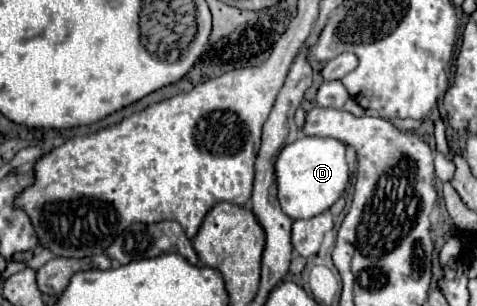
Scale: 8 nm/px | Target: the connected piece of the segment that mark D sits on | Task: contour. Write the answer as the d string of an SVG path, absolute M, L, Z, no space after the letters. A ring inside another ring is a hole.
M300 136L292 144L286 144L276 158L276 184L280 208L292 218L312 218L328 210L344 192L350 178L350 168L346 162L346 146L336 138L320 136Z

